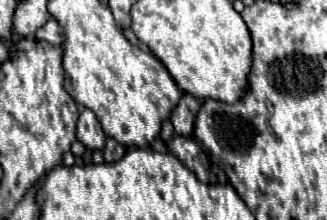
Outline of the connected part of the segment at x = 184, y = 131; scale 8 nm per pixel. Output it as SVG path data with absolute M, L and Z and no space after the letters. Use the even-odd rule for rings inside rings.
M183 93L181 101L175 105L175 109L171 113L175 133L189 137L193 133L193 121L195 121L197 111L199 111L199 101L195 97L191 97L189 93Z

